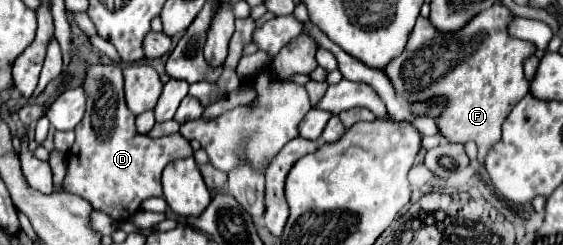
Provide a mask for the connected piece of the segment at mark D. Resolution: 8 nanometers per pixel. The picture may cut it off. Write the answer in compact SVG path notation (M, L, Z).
M94 65L88 69L84 89L88 93L86 115L76 127L76 145L68 153L68 171L62 191L76 193L90 201L94 211L110 215L114 221L130 219L144 199L162 197L162 169L182 157L192 157L190 143L180 135L152 139L136 131L136 115L124 101L124 77L120 65Z

